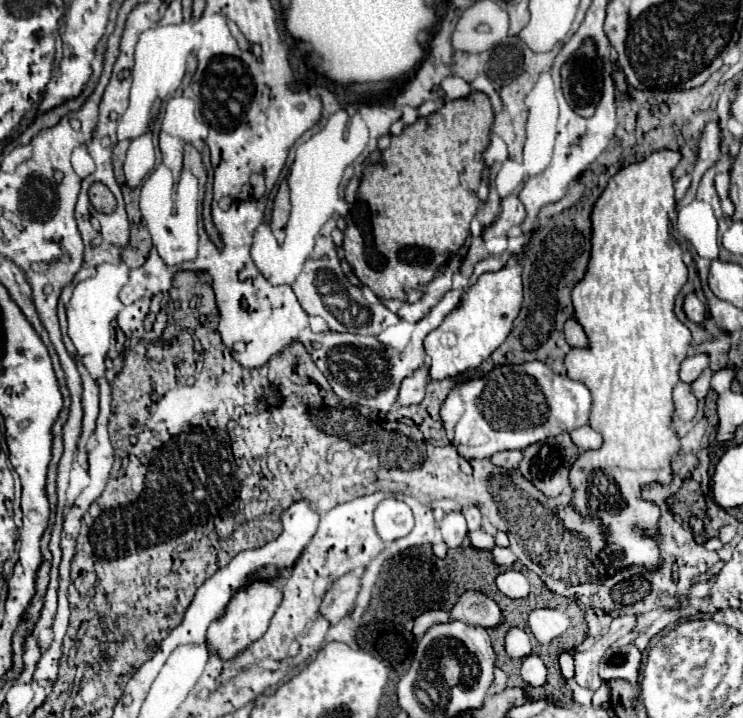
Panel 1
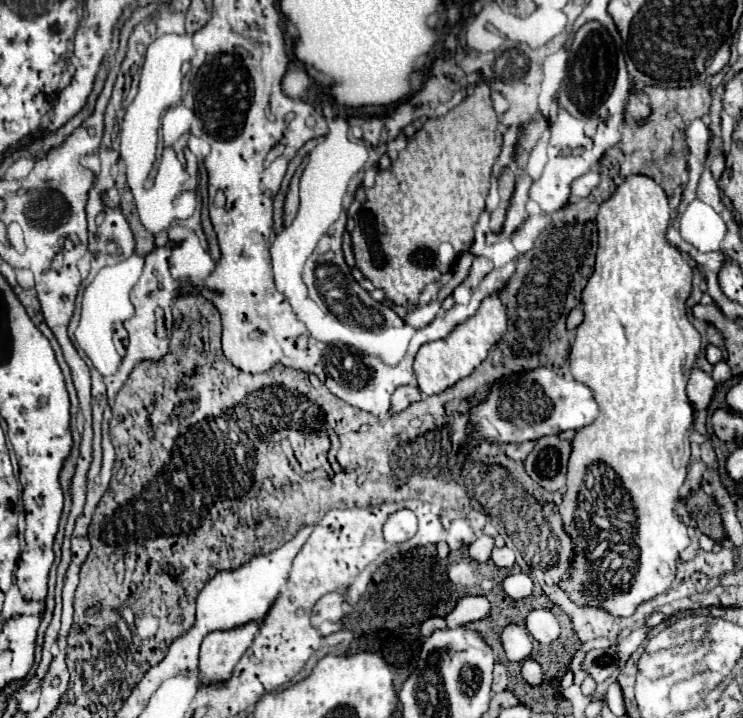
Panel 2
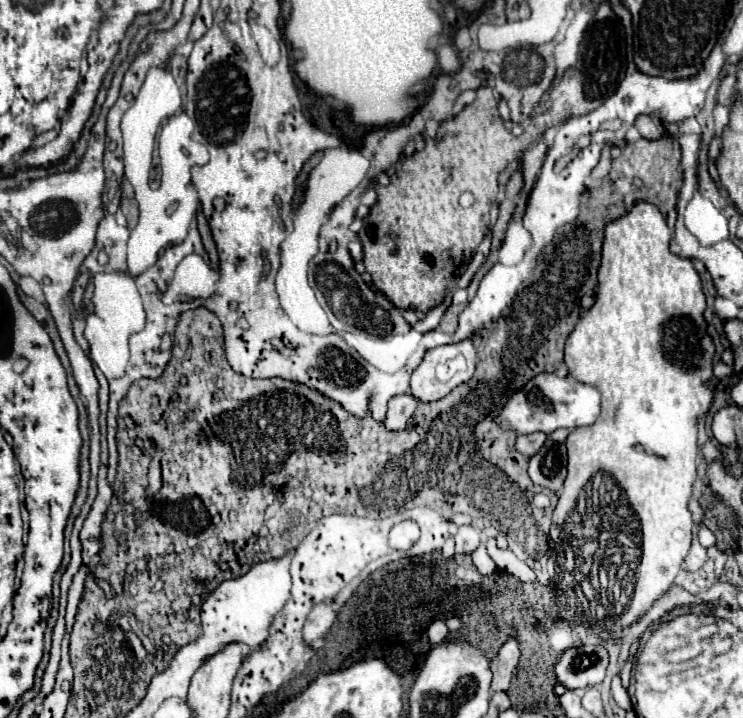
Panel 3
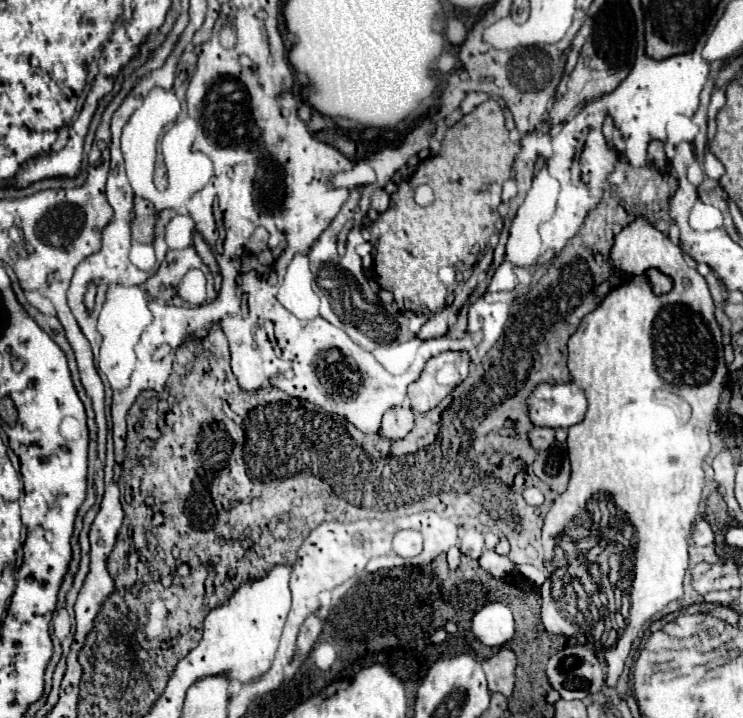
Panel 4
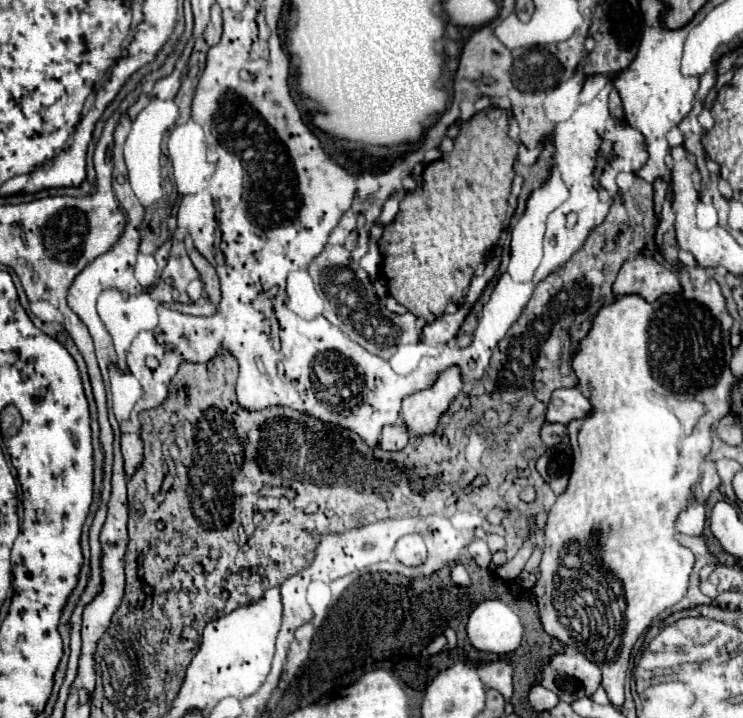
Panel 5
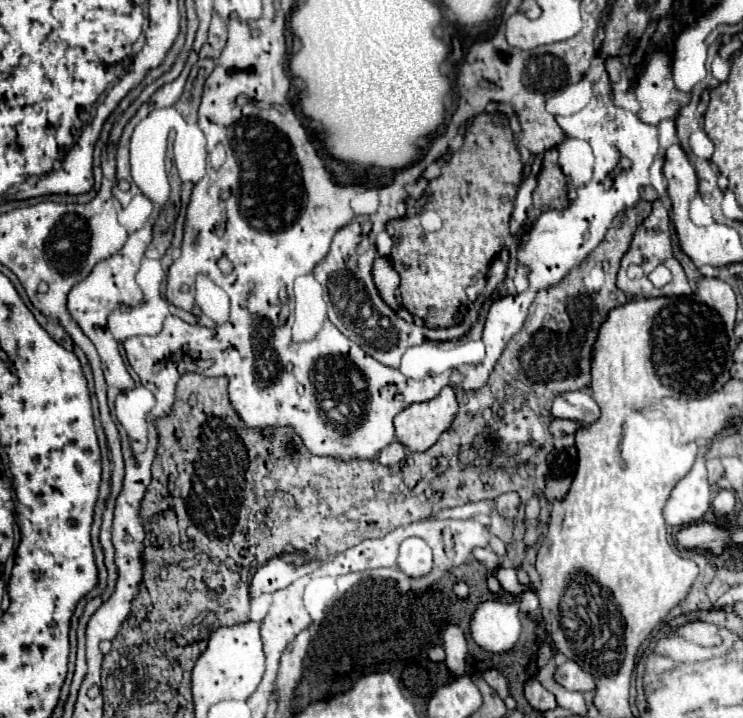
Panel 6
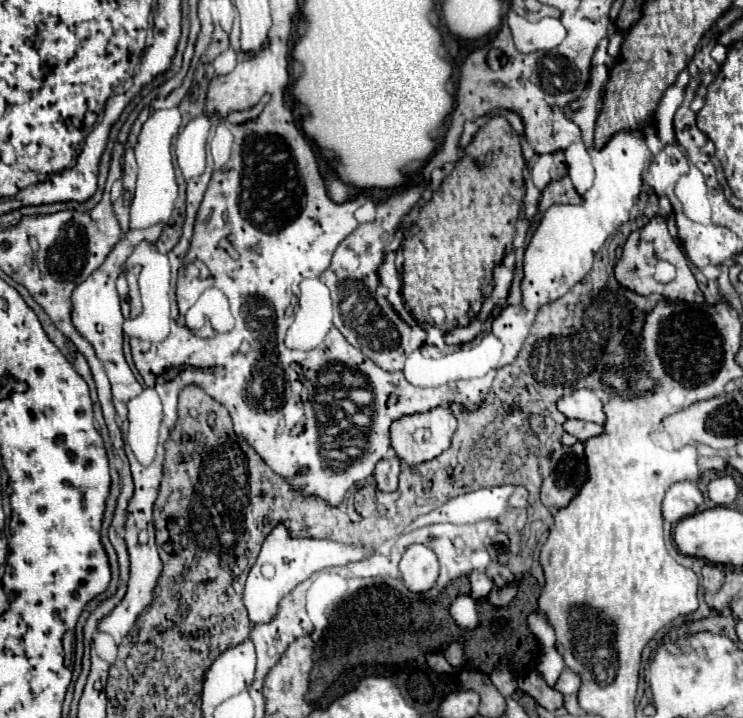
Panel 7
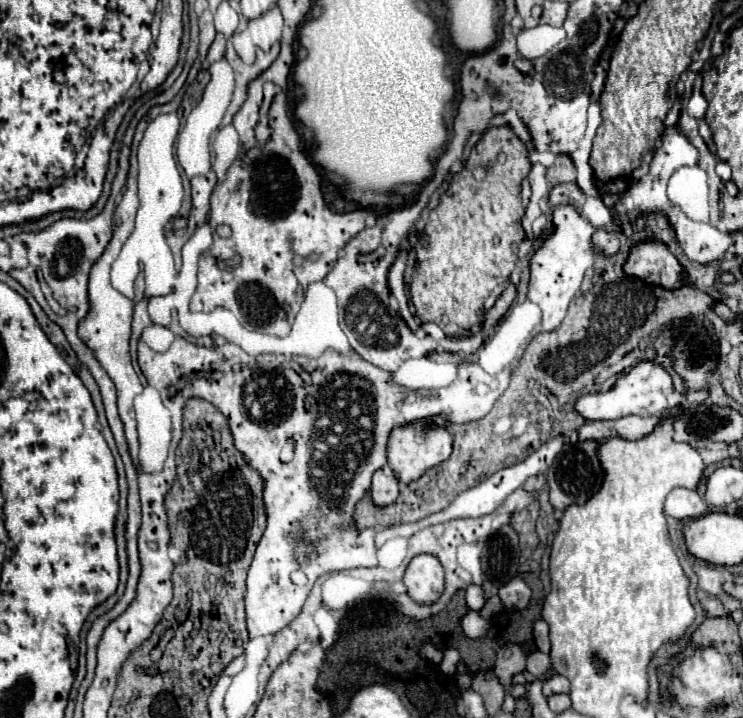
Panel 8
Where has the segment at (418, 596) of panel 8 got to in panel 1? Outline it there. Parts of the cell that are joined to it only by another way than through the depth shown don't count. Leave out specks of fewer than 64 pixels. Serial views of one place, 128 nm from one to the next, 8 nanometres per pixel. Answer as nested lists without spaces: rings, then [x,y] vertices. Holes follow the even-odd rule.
[[[386,498],[384,502],[380,502],[380,506],[374,512],[374,524],[378,536],[384,542],[392,542],[410,534],[410,530],[414,528],[414,516],[404,502]]]

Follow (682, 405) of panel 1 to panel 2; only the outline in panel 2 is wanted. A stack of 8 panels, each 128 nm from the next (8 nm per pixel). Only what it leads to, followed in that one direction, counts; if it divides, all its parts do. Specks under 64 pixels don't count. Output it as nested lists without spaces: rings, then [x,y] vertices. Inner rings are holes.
[[[700,368],[692,370],[692,376],[688,380],[688,398],[696,410],[708,408],[712,394],[714,394],[714,386],[716,386],[716,382],[712,380],[710,374],[706,374]]]

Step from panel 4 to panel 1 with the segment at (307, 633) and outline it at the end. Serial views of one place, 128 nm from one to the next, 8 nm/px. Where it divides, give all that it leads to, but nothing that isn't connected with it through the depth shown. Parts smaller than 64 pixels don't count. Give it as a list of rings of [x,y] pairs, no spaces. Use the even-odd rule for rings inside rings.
[[[346,574],[336,580],[320,604],[320,616],[324,616],[330,624],[340,622],[340,616],[346,616],[354,608],[358,590],[360,578],[356,574]]]

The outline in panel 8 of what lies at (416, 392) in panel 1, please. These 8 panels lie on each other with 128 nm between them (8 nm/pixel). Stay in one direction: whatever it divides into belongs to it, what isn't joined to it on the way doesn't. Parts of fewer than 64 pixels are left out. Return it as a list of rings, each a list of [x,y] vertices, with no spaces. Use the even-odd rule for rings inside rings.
[[[382,468],[374,474],[370,496],[372,496],[372,502],[380,508],[394,504],[394,500],[398,498],[398,480],[392,470]]]

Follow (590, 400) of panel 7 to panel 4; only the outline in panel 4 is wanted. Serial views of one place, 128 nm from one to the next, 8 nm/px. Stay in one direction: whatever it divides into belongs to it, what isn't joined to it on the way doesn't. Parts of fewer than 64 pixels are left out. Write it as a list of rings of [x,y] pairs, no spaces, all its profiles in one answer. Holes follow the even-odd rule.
[[[540,384],[528,398],[530,420],[536,426],[570,428],[586,414],[584,392],[574,384]]]

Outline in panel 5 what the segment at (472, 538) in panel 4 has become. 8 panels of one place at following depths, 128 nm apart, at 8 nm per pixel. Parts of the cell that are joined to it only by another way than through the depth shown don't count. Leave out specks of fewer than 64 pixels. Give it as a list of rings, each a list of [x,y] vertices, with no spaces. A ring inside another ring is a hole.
[[[474,540],[470,546],[468,546],[468,552],[470,556],[474,558],[474,562],[480,566],[480,568],[488,568],[490,560],[492,560],[492,552],[488,550],[488,544],[484,540]]]

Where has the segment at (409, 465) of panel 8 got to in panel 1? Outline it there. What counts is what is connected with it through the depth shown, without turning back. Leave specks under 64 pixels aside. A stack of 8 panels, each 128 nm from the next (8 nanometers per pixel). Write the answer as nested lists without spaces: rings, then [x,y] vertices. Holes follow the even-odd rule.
[[[512,256],[508,264],[480,280],[464,292],[458,310],[450,312],[440,328],[430,332],[424,340],[426,356],[430,358],[430,378],[444,380],[480,366],[508,336],[512,320],[518,316],[522,304],[522,266],[520,256]]]

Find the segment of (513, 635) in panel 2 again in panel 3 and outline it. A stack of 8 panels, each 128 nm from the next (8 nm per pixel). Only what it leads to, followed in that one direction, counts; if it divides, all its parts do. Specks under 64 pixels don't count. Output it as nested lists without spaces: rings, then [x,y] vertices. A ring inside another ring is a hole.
[[[510,638],[500,652],[490,660],[490,670],[492,670],[492,690],[502,690],[506,692],[510,688],[510,680],[512,680],[512,672],[516,670],[520,658],[520,648],[516,638]]]

